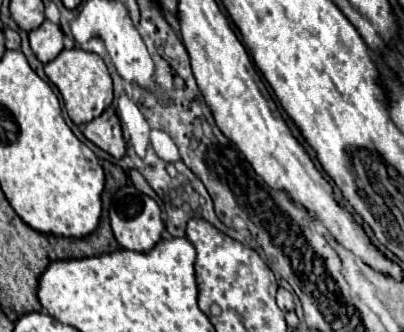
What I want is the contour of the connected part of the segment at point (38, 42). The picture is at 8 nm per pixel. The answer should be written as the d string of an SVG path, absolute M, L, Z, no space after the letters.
M44 20L40 28L36 28L36 30L30 32L32 52L36 54L36 58L42 64L54 60L62 52L62 48L64 48L62 40L64 40L64 34L62 34L60 26L52 24L50 20Z

